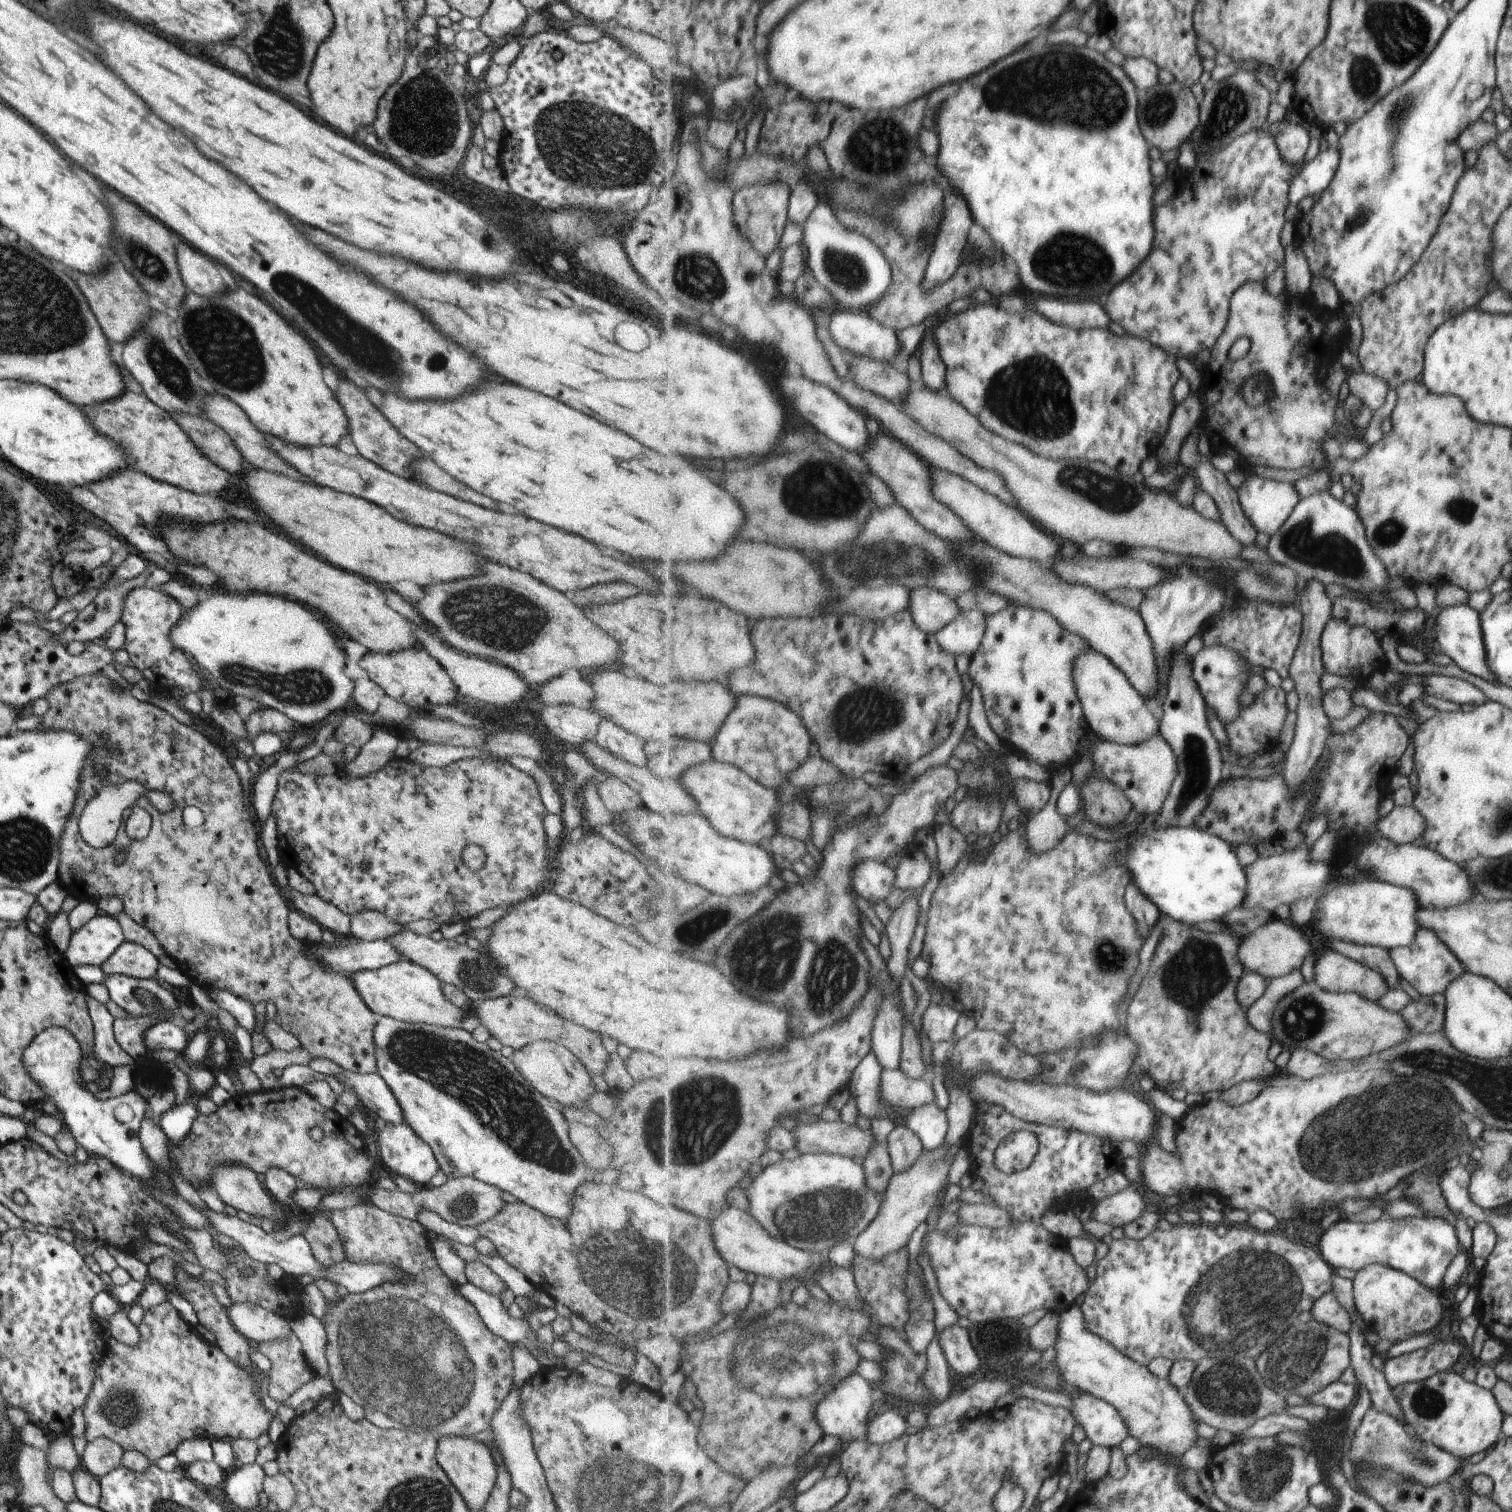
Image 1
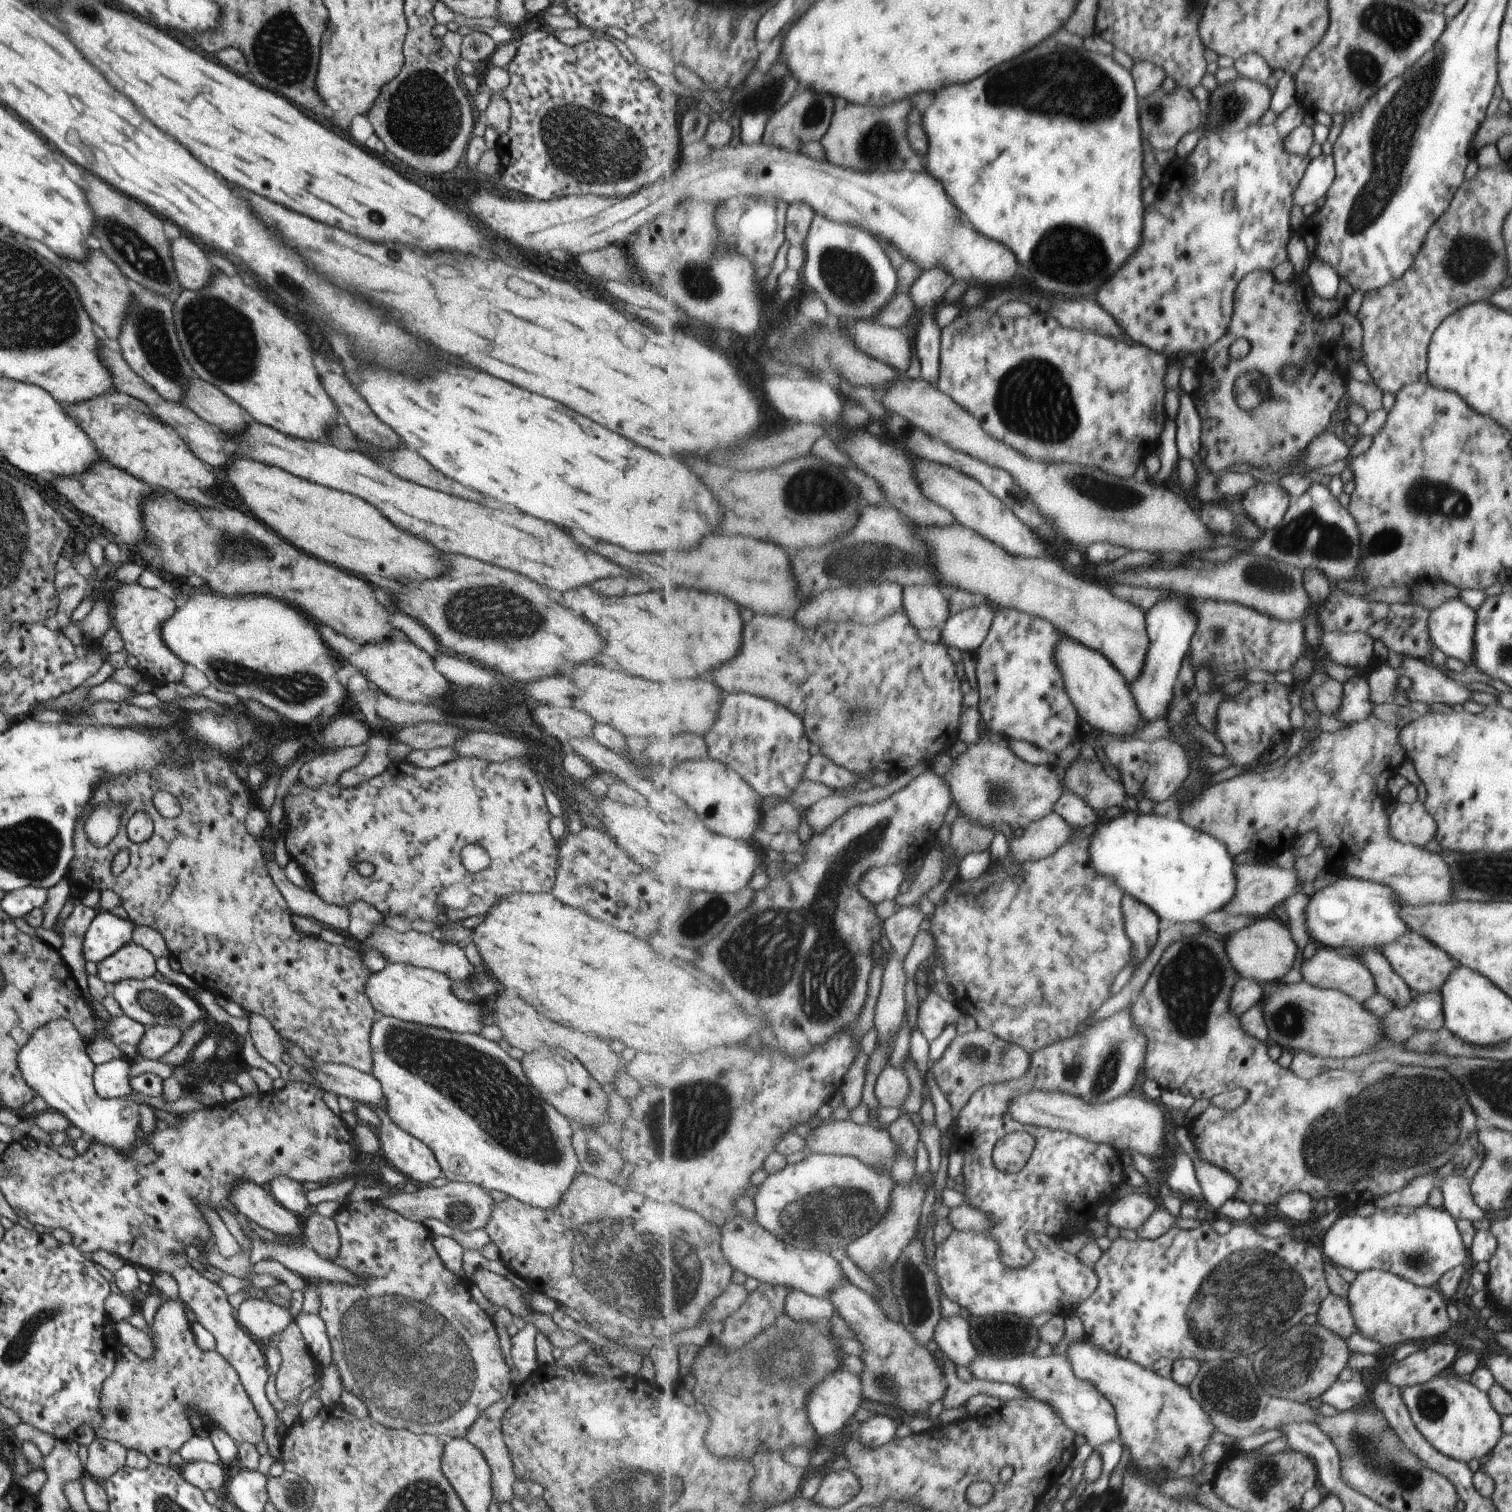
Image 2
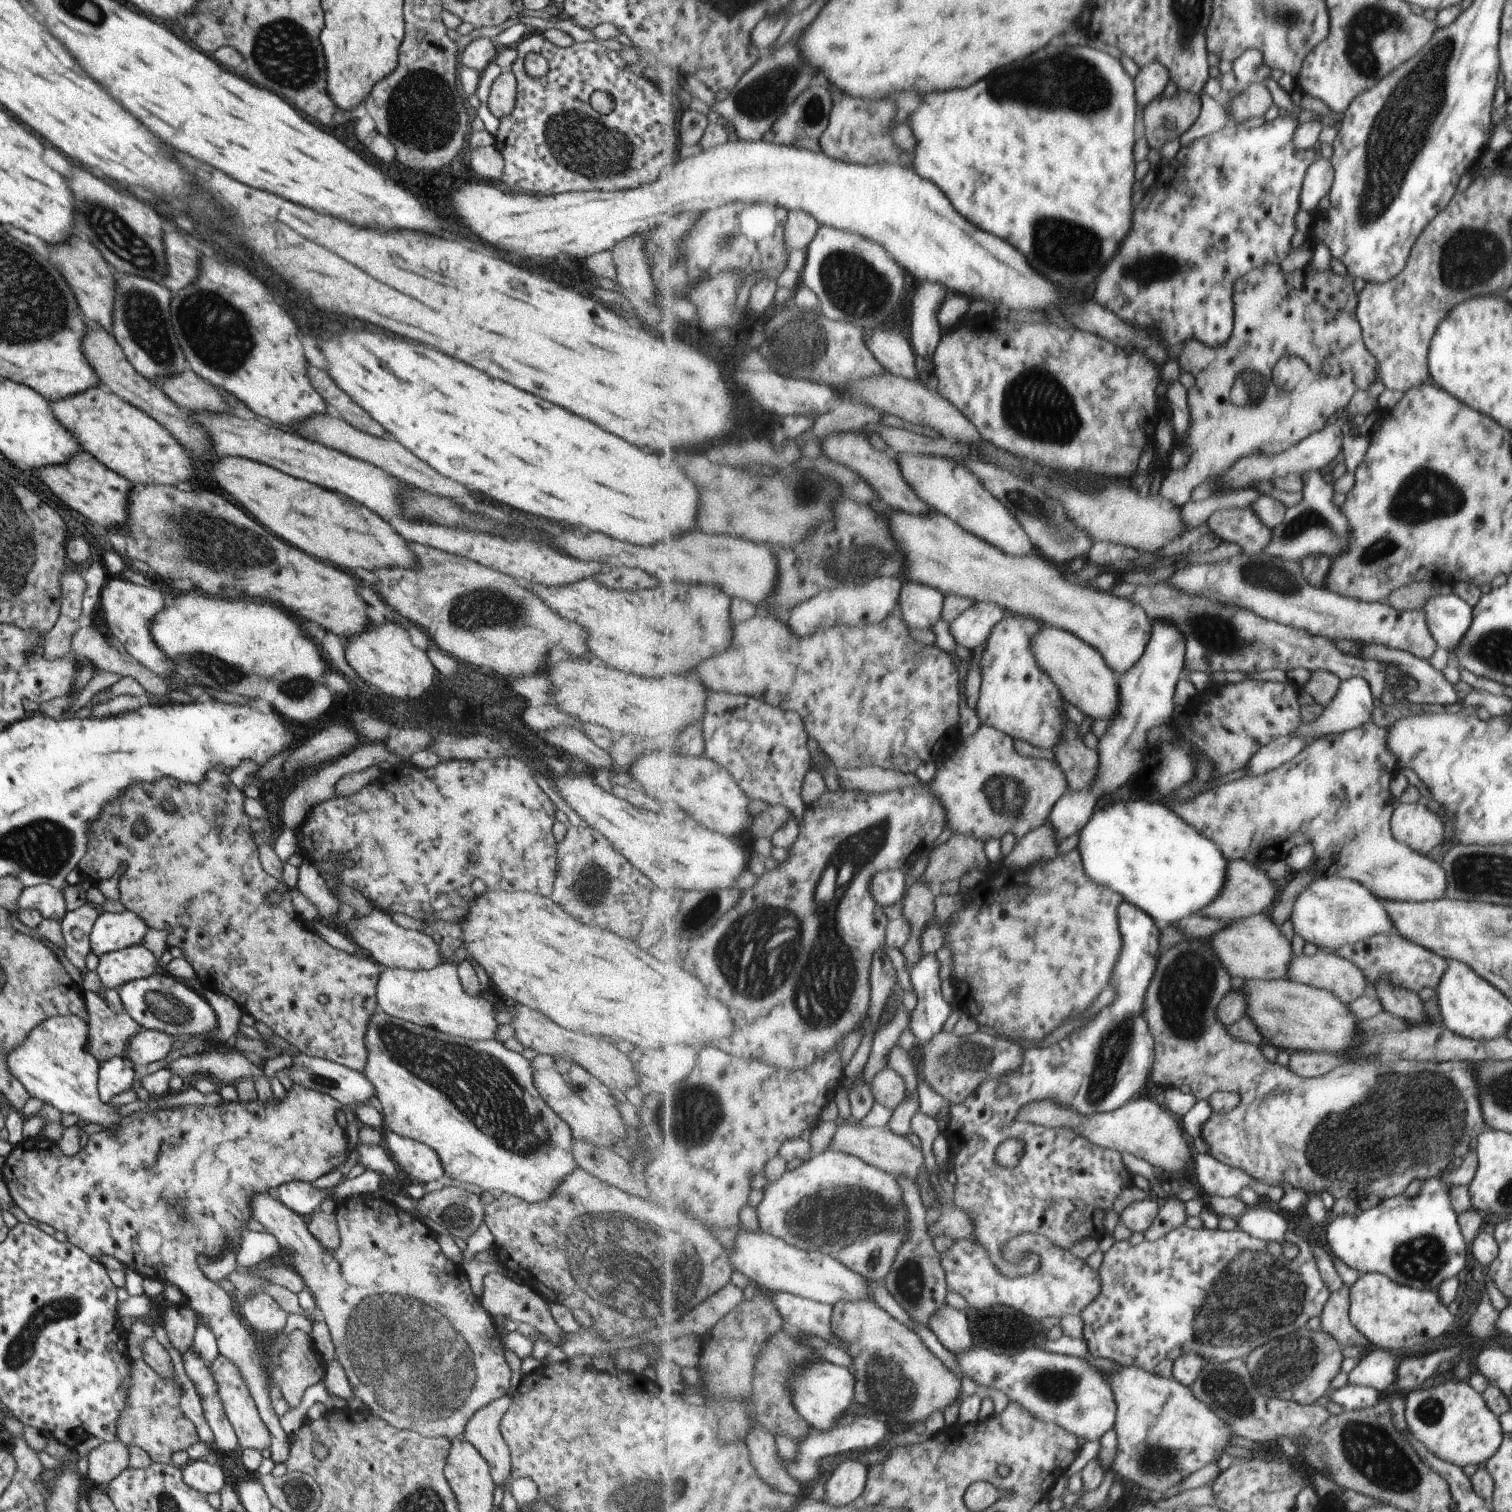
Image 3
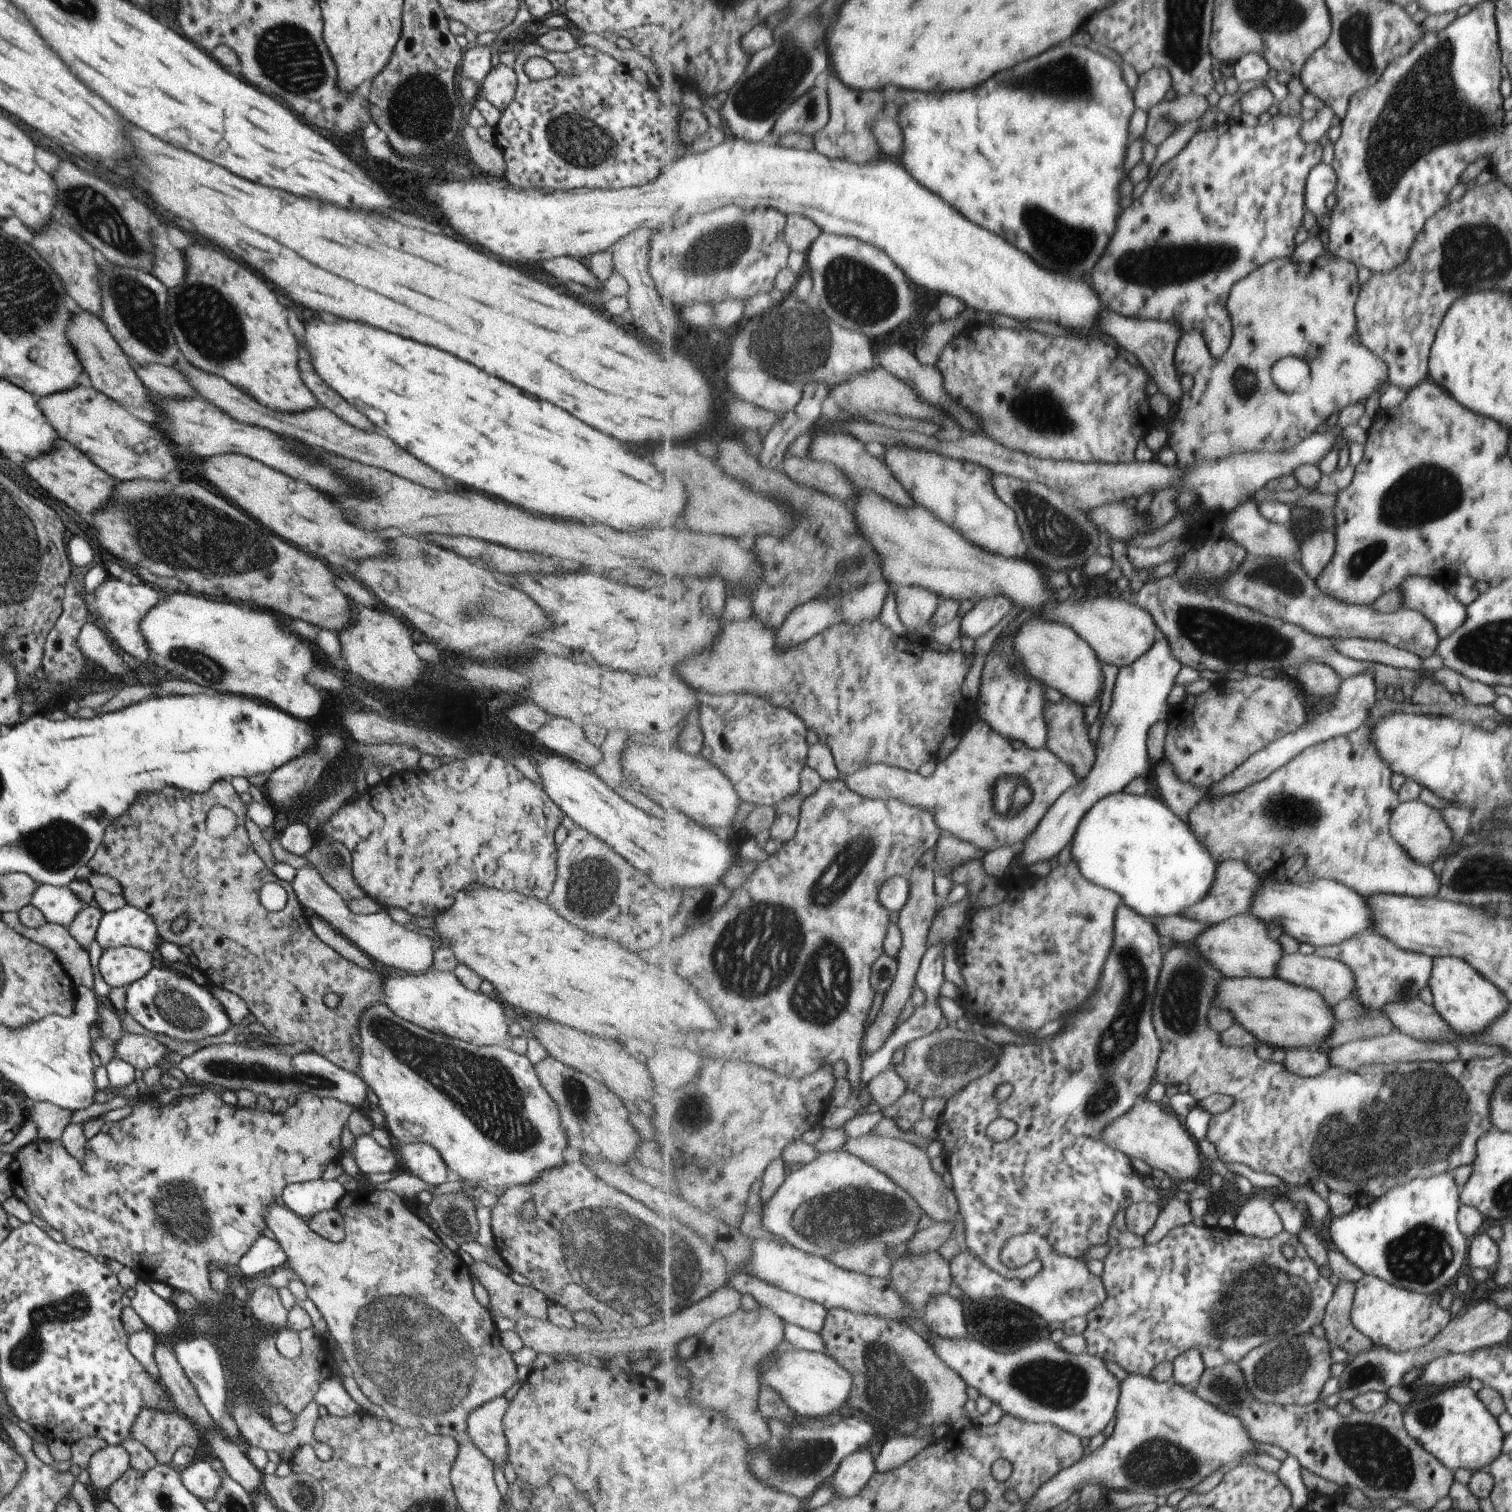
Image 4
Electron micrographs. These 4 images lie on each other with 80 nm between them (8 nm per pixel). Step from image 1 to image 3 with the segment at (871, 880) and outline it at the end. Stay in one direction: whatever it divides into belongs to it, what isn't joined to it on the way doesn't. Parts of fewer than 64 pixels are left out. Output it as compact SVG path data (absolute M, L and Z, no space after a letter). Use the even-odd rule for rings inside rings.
M889 870L874 877L873 893L875 899L882 906L894 906L906 900L908 889L908 876L903 870Z

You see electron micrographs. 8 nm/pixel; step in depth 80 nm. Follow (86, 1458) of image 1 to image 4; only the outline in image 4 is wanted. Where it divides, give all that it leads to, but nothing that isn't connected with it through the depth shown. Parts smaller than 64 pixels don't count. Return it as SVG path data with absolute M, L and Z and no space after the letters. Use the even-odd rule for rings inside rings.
M107 1445L92 1454L89 1463L90 1483L100 1490L108 1489L123 1476L129 1464L128 1452L121 1445Z

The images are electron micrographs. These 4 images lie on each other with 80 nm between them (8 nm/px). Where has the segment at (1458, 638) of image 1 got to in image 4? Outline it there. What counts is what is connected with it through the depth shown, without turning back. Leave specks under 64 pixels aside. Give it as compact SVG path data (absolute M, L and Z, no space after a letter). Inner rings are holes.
M1412 576L1400 584L1400 592L1404 609L1415 609L1425 615L1436 628L1439 640L1454 635L1469 618L1468 608L1432 577Z

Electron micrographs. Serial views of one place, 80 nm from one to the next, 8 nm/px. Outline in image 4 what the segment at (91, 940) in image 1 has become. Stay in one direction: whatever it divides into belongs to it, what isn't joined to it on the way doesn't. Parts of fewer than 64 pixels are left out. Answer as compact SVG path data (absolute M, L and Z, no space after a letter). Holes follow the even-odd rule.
M128 905L121 910L104 913L95 940L102 950L130 946L146 950L153 956L163 945L156 922L148 916L148 912Z

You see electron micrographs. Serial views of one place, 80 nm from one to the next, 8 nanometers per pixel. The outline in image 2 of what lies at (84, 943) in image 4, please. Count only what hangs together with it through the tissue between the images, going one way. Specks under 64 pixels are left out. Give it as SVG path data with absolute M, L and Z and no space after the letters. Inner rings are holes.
M77 899L74 910L72 910L68 918L63 920L59 938L61 943L58 945L58 949L65 963L71 968L84 998L86 1001L90 1000L92 1002L96 1010L96 1016L107 1023L111 1017L110 1013L102 1006L101 1002L99 1003L91 996L87 983L88 975L84 967L87 962L83 953L84 935L98 911L97 907L85 906Z

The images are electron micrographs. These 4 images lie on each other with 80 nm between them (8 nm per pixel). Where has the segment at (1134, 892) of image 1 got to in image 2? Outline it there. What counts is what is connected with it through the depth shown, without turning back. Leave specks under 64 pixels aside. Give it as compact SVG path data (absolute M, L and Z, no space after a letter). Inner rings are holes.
M1130 893L1123 902L1126 916L1126 928L1134 942L1132 962L1144 964L1144 960L1152 954L1160 936L1160 915L1147 904Z

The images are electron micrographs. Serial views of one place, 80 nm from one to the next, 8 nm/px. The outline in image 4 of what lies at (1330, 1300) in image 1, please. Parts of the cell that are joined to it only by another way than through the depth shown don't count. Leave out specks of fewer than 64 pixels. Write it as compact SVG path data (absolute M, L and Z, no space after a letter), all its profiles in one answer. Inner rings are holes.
M1339 1280L1335 1295L1328 1304L1327 1316L1323 1323L1327 1338L1351 1356L1371 1351L1374 1347L1370 1338L1360 1333L1351 1322L1351 1309L1354 1307L1356 1286L1354 1282Z

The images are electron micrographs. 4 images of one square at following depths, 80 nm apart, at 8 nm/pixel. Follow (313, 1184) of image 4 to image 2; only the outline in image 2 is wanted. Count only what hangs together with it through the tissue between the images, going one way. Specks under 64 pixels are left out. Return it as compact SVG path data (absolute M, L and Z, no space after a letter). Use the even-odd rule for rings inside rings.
M277 1176L269 1182L269 1185L272 1196L284 1208L291 1210L296 1215L304 1214L311 1205L307 1199L307 1191L304 1190L301 1182L285 1176Z

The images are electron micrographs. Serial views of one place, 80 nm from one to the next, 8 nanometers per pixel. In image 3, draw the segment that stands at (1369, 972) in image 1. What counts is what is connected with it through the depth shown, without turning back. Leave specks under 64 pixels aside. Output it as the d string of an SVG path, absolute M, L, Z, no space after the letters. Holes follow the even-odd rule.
M1320 949L1315 955L1310 956L1294 955L1289 968L1289 976L1293 981L1333 992L1345 1005L1370 991L1370 989L1368 990L1367 977L1357 965L1327 949Z

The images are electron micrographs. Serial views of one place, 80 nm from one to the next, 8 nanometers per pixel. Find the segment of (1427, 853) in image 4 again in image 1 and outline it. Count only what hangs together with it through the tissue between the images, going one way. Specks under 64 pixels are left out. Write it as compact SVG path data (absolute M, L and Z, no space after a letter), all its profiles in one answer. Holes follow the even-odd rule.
M1396 805L1393 810L1379 822L1379 831L1396 844L1413 843L1427 830L1425 819L1414 805Z

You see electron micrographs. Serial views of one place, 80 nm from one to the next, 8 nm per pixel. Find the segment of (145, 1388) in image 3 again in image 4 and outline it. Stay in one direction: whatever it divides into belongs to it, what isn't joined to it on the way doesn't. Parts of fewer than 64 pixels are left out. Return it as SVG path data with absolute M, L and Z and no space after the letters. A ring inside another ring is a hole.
M142 1408L130 1428L129 1438L152 1452L157 1463L172 1465L174 1452L180 1446L198 1447L200 1433L177 1409L160 1412L154 1408Z

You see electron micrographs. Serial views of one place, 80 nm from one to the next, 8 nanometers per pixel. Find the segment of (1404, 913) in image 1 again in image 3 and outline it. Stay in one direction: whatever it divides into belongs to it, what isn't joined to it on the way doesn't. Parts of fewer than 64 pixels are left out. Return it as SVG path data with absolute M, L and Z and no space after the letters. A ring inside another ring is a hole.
M1331 874L1320 875L1297 896L1291 920L1294 931L1306 942L1331 951L1344 945L1363 942L1375 934L1390 934L1395 930L1383 900L1359 882Z

